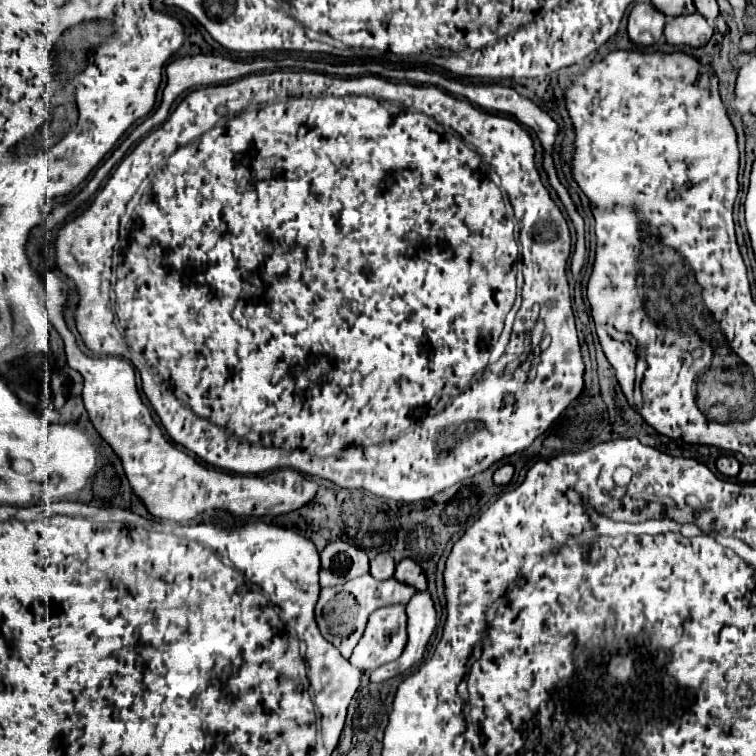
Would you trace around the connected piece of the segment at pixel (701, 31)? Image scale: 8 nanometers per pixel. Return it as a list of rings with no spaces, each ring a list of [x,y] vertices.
[[[695,12],[695,14],[671,18],[665,24],[665,36],[667,36],[667,44],[697,48],[697,46],[705,46],[711,40],[713,28],[703,16]]]

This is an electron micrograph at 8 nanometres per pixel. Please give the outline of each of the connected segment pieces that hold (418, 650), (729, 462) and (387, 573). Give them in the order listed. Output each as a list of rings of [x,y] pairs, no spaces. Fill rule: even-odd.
[[[417,592],[409,604],[407,604],[407,630],[409,630],[409,642],[407,648],[403,650],[403,656],[399,660],[385,664],[383,668],[377,668],[371,674],[371,682],[383,682],[393,676],[408,673],[413,666],[421,664],[425,648],[429,638],[435,632],[437,626],[437,612],[431,600],[429,592]]]
[[[721,456],[717,460],[717,470],[723,474],[723,476],[729,476],[729,478],[735,478],[739,474],[739,468],[741,464],[733,458],[733,456]]]
[[[379,554],[371,560],[371,576],[375,580],[389,580],[393,578],[395,572],[395,562],[389,554]]]

